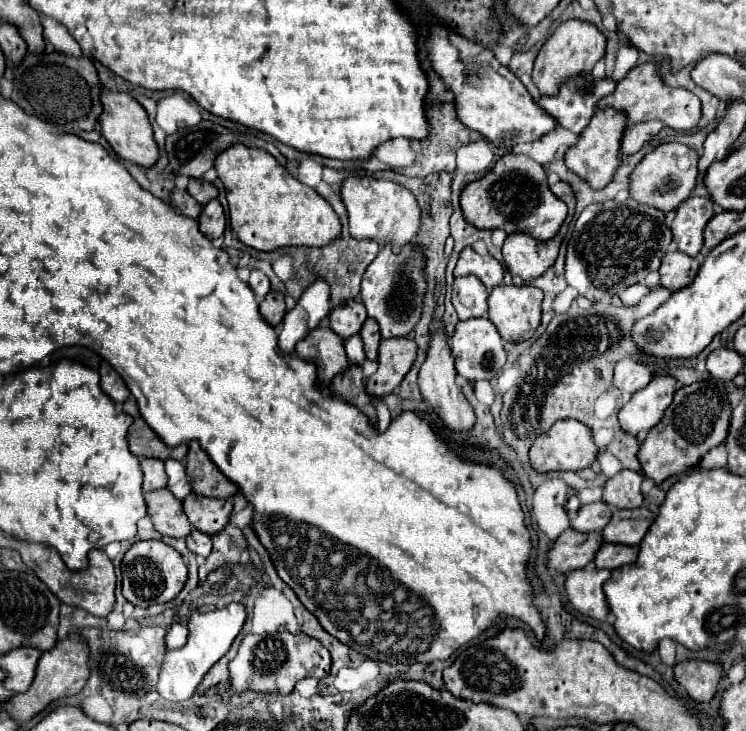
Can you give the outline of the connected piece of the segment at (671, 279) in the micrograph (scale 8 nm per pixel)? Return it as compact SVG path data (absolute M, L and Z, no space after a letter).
M675 250L675 252L667 252L661 260L661 268L659 268L659 274L661 274L661 286L671 290L671 292L677 292L681 288L685 288L699 272L699 260L697 258L691 258L691 256L685 256L683 252Z

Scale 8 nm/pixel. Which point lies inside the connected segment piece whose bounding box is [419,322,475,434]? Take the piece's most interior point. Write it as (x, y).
(437, 377)

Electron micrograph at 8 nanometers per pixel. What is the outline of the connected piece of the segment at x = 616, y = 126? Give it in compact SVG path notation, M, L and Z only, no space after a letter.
M615 108L597 110L593 120L589 122L589 126L579 136L579 142L567 150L567 154L565 154L567 168L573 170L583 180L587 180L591 184L591 188L603 188L605 184L609 184L619 166L617 156L621 152L621 138L623 138L625 126L627 126L625 112L617 112Z

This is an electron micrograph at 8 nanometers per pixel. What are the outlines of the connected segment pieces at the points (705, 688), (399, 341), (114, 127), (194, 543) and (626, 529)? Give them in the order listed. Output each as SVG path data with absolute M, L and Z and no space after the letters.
M697 660L675 664L673 670L675 670L675 680L687 690L687 694L695 702L709 702L715 696L723 672L719 664L697 662Z
M393 338L381 340L379 358L377 358L377 372L367 380L367 392L375 398L385 398L391 394L405 374L409 372L415 360L417 344L411 338Z
M105 88L101 94L101 102L103 102L103 112L99 116L101 134L111 144L111 148L117 152L117 156L123 160L129 160L137 166L151 168L159 158L159 150L157 150L157 144L153 138L153 128L149 124L149 118L147 118L147 112L143 110L143 106L139 102L135 102L129 94L117 94L117 92L109 92Z
M193 530L193 532L187 536L187 548L189 548L191 552L195 552L195 554L209 556L209 552L211 552L211 536Z
M645 506L635 510L615 510L611 522L603 528L603 540L611 544L625 544L625 546L637 546L643 536L647 534L655 514L651 514Z

